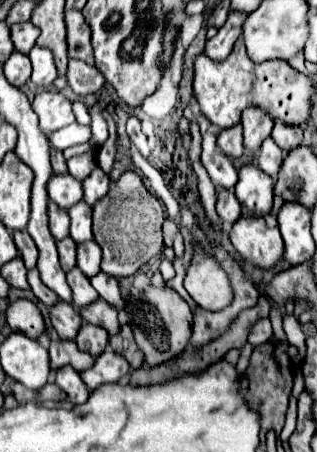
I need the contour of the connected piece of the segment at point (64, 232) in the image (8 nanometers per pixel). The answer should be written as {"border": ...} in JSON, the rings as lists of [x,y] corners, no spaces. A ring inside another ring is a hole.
{"border":[[[50,202],[48,206],[48,224],[50,224],[50,232],[54,234],[56,240],[62,240],[68,236],[68,226],[70,226],[70,218],[66,214],[66,210],[62,210],[58,204]]]}

